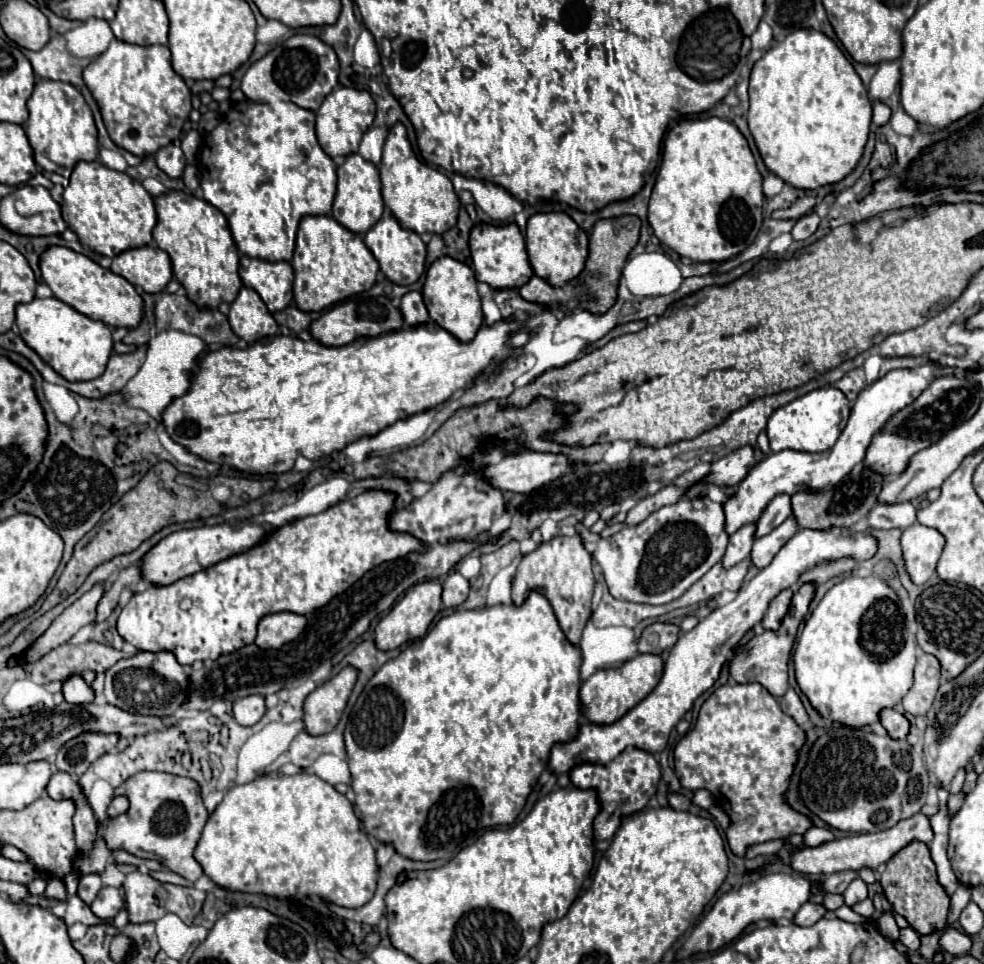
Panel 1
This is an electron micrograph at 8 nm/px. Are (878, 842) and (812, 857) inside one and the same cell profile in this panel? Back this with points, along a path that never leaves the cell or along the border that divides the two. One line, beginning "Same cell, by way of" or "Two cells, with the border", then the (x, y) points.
Same cell, by way of (845, 851)

